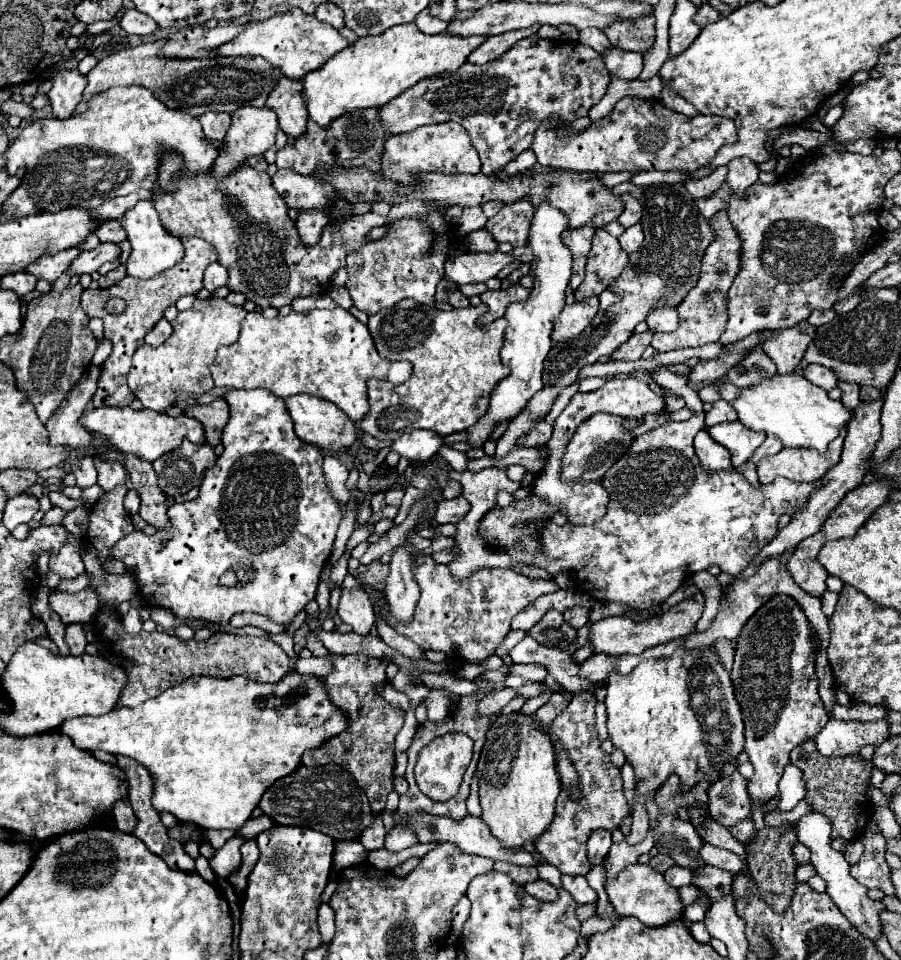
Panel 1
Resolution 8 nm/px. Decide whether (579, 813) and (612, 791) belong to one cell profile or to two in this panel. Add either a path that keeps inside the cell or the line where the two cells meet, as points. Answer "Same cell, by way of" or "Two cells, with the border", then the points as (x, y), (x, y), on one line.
Same cell, by way of (601, 813)

